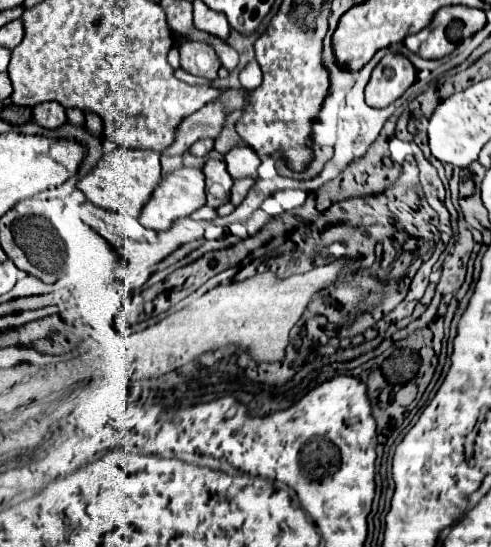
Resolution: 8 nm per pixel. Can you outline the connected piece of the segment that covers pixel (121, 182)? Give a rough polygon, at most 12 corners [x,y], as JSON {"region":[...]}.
{"region":[[105,152],[77,188],[137,218],[161,176],[157,152]]}

